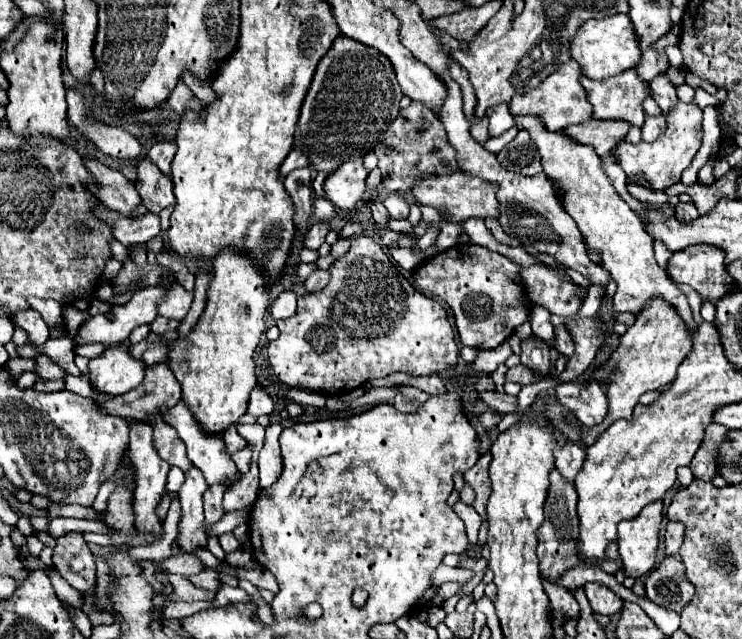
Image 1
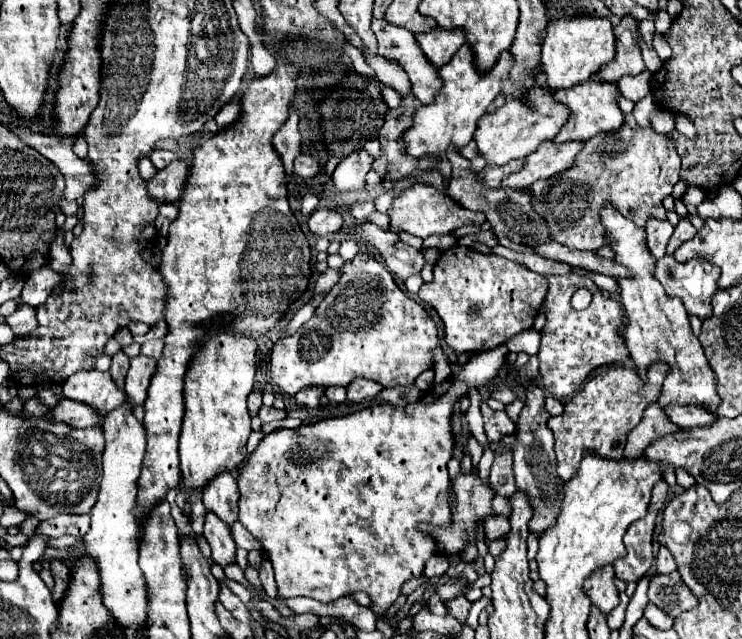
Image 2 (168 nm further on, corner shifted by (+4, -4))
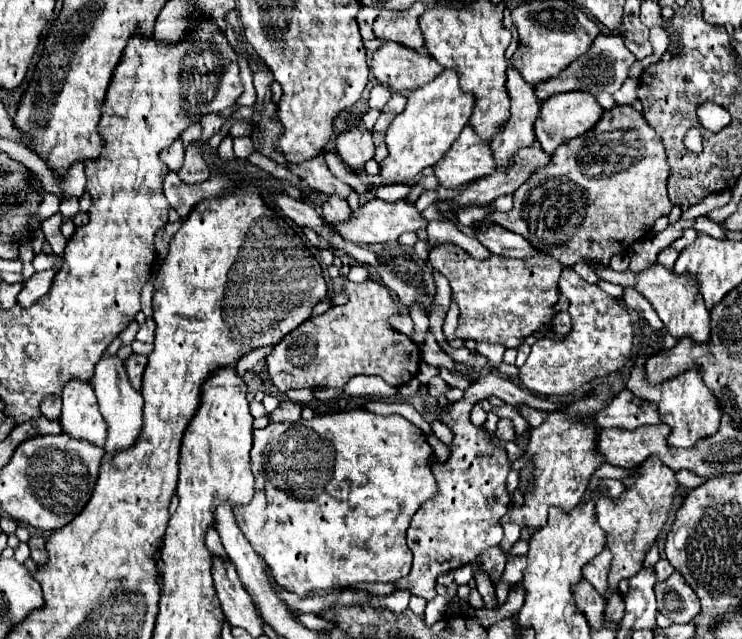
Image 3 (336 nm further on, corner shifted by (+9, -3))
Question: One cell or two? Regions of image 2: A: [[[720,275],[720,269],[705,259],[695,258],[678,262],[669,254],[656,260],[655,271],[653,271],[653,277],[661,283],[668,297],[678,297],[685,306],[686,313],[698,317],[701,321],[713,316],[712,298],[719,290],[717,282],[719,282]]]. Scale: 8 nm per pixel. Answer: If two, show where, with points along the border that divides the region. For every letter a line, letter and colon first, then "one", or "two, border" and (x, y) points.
A: one

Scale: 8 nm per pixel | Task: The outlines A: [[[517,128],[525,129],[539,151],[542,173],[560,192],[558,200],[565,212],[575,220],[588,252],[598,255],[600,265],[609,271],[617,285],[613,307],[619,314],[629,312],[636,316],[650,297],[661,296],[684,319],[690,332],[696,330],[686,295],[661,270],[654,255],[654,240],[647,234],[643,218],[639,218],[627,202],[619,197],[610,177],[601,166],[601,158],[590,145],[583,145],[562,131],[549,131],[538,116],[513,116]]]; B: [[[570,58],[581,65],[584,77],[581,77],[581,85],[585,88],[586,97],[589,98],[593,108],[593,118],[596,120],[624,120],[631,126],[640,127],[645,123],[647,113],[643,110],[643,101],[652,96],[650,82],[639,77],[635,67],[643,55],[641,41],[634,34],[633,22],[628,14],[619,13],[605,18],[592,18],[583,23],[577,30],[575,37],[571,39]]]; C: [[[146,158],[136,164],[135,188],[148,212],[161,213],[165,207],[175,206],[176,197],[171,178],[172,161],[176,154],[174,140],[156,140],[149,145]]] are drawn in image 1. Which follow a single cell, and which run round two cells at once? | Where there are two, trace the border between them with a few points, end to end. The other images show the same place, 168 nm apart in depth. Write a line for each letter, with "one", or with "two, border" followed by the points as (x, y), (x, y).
A: one
B: two, border (633, 68), (628, 68), (602, 79), (584, 76)
C: two, border (146, 158), (162, 172), (170, 176)

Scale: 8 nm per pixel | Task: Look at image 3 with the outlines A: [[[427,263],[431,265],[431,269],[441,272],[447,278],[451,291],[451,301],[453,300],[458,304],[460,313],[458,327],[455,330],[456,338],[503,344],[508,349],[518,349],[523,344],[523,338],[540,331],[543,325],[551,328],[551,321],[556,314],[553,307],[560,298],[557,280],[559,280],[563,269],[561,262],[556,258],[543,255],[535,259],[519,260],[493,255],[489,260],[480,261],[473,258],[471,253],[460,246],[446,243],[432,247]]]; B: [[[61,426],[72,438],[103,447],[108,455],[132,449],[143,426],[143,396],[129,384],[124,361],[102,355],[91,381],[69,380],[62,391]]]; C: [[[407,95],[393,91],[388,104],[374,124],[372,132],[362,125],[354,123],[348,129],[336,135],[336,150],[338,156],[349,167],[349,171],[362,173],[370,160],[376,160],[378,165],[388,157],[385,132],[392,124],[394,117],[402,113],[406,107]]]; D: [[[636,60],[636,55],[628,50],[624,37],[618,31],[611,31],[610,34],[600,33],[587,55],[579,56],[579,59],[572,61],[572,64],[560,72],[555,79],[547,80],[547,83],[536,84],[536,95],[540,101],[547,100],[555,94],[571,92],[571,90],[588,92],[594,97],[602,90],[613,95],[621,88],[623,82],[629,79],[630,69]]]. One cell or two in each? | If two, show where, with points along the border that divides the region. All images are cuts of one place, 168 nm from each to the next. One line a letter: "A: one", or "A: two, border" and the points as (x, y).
A: one
B: two, border (91, 381), (99, 412), (106, 425), (103, 447)
C: two, border (371, 132), (374, 146), (373, 159)
D: one

